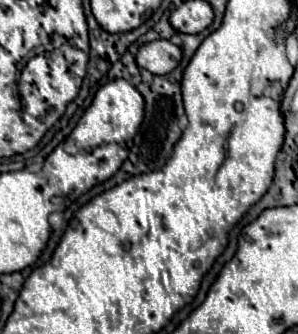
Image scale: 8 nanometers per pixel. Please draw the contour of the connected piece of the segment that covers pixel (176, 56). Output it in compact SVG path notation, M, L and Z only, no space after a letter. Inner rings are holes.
M166 39L144 43L136 53L136 65L152 75L170 73L182 59L182 51Z

